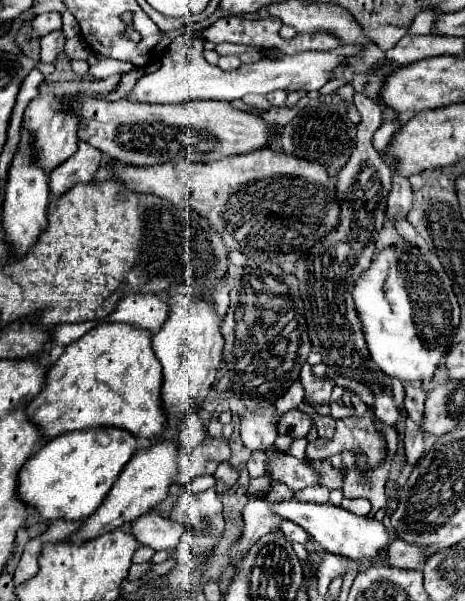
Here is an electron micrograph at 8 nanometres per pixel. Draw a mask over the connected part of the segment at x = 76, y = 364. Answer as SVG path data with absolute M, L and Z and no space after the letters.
M101 323L79 341L67 345L63 355L49 367L41 395L25 407L25 415L43 431L45 441L65 431L91 427L119 427L143 439L159 435L165 429L167 419L161 407L161 365L151 349L151 333L125 323Z

